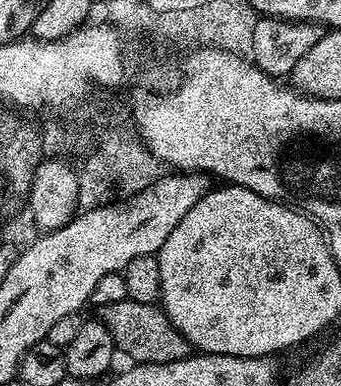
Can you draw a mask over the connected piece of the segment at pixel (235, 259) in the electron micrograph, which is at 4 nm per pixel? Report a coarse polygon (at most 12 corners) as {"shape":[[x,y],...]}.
{"shape":[[212,188],[157,254],[159,301],[200,353],[318,338],[271,283],[292,206]]}

